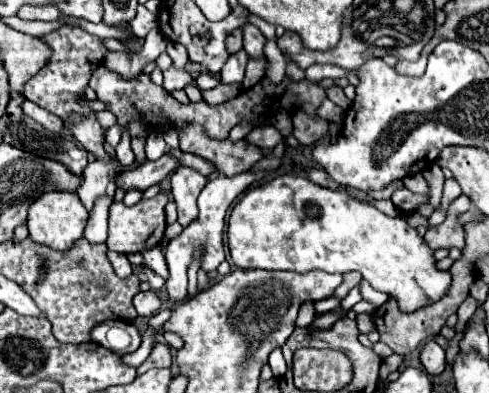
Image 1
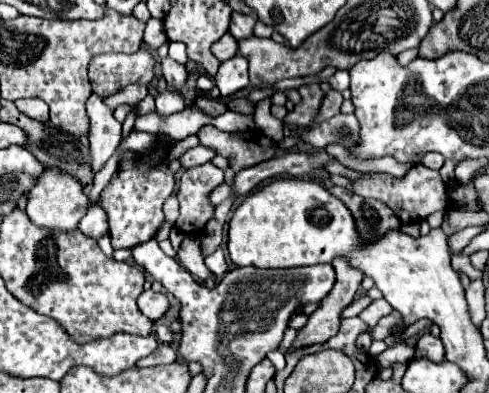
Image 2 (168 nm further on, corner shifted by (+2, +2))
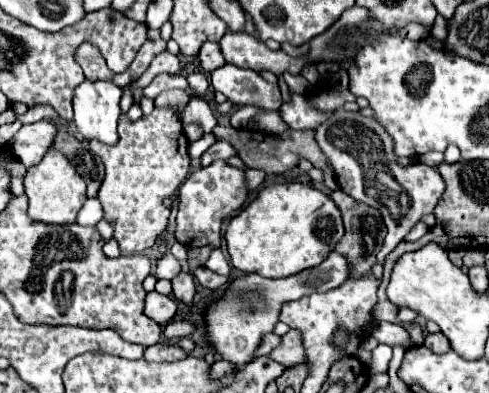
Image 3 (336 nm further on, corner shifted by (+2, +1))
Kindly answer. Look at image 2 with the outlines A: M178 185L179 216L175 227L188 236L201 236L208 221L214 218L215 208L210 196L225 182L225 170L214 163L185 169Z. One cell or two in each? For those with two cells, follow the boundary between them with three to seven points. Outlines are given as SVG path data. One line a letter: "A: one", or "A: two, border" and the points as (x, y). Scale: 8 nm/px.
A: one

